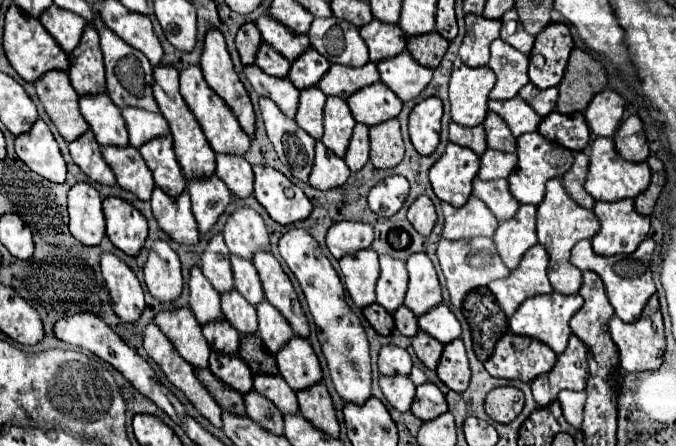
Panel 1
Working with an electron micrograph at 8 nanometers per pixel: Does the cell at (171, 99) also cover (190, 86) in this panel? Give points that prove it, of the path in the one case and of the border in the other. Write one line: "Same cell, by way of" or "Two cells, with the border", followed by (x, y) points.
Two cells, with the border (180, 73), (181, 96), (183, 96), (189, 110), (197, 119), (209, 146), (211, 146), (216, 155)

